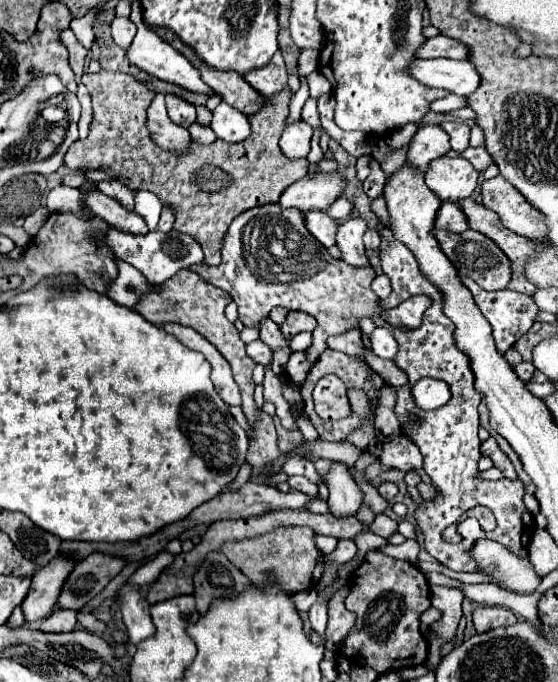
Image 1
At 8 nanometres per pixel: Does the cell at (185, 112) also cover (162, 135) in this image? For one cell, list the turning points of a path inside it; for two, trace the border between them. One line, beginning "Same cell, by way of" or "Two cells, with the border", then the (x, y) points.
Two cells, with the border (166, 94), (166, 110), (169, 119), (171, 119), (171, 121), (176, 126), (188, 128)

